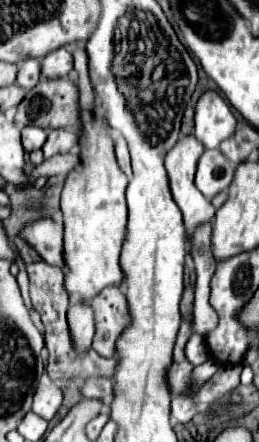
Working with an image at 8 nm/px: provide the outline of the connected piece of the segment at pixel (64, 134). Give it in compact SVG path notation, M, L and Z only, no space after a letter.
M51 129L49 137L43 145L45 157L57 155L57 153L67 153L73 145L77 145L77 133L71 133L67 129Z

